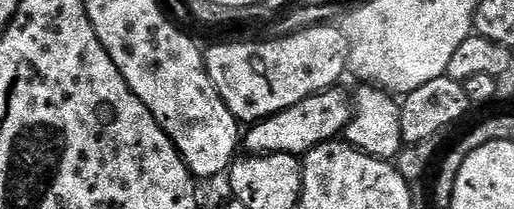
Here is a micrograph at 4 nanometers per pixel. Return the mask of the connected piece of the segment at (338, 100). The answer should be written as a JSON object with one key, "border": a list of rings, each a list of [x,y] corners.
{"border":[[[342,87],[327,88],[323,92],[313,94],[297,106],[289,106],[289,110],[281,110],[277,114],[267,116],[264,120],[254,121],[251,128],[246,129],[241,144],[250,155],[268,156],[269,154],[293,154],[303,157],[313,146],[321,146],[325,142],[342,137],[351,121],[353,100],[342,92]]]}

